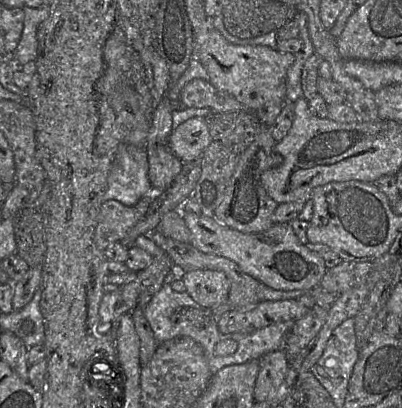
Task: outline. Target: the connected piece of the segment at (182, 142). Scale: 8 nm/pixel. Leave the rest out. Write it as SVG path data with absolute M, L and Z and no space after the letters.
M193 117L172 129L167 144L171 152L182 163L186 163L201 156L211 141L204 118Z

